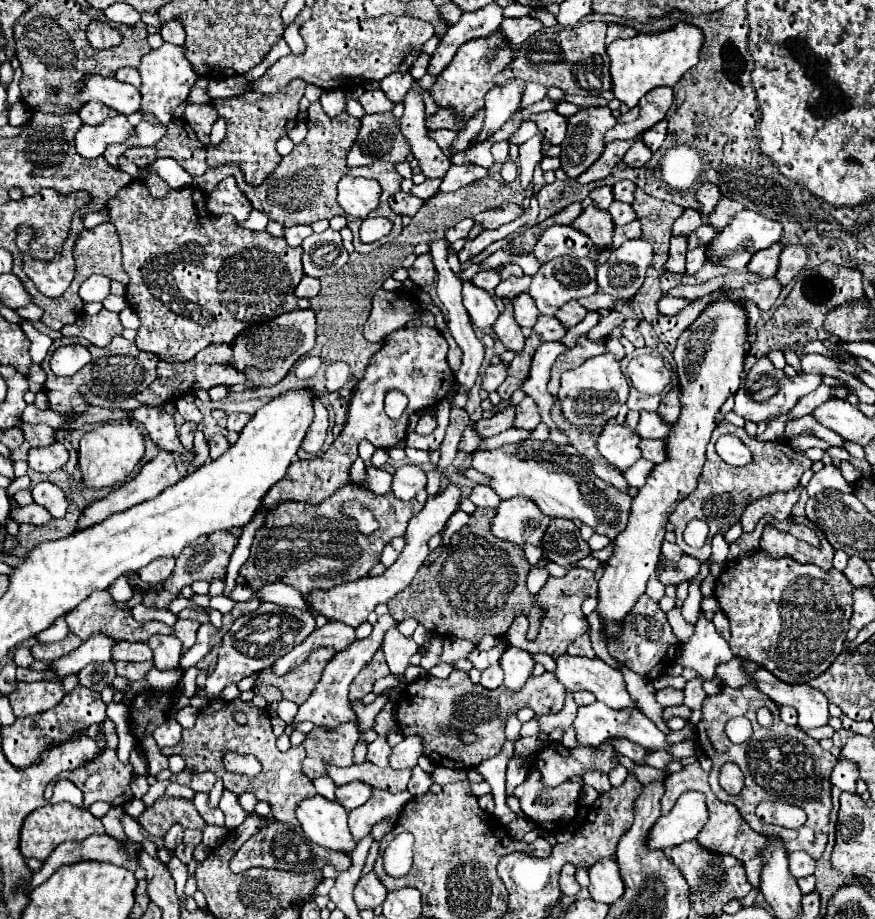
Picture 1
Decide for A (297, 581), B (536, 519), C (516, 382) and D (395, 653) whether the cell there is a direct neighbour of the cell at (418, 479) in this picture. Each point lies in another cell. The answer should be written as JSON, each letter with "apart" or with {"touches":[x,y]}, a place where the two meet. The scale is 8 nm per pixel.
{"A":{"touches":[401,498]},"B":"apart","C":"apart","D":"apart"}

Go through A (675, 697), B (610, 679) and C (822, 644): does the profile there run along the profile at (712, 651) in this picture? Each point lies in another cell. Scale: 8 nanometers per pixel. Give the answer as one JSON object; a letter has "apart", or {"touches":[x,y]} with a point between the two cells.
{"A":"apart","B":"apart","C":{"touches":[730,649]}}

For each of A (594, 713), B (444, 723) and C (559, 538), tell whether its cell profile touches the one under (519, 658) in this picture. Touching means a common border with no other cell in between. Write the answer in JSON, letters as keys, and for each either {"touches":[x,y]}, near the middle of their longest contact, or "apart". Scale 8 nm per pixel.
{"A":"apart","B":{"touches":[520,688]},"C":"apart"}

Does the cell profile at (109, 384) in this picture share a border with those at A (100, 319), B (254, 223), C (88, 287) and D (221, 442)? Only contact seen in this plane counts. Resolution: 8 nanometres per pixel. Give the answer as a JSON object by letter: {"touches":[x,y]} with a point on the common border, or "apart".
{"A":{"touches":[89,340]},"B":"apart","C":"apart","D":"apart"}

